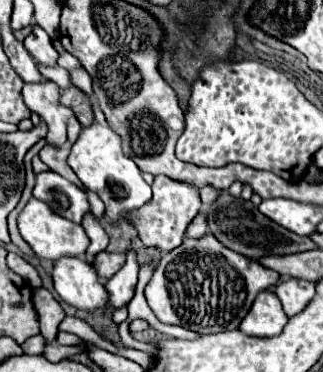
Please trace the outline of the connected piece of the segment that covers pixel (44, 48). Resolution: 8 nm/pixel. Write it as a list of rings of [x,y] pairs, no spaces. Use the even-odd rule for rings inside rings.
[[[38,25],[34,27],[34,31],[24,39],[24,47],[40,65],[48,65],[48,67],[58,65],[58,51],[52,47],[52,41],[46,35],[46,31],[42,31],[42,27]]]

